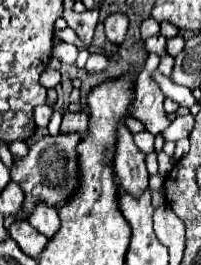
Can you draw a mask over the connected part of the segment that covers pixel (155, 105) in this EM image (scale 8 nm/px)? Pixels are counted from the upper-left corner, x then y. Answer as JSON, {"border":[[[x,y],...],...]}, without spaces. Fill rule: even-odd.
{"border":[[[148,55],[146,65],[136,77],[136,101],[130,107],[130,115],[140,119],[146,125],[146,129],[154,135],[162,133],[171,124],[162,107],[164,95],[158,83],[152,79],[152,73],[158,69],[158,63],[160,63],[160,57]]]}

